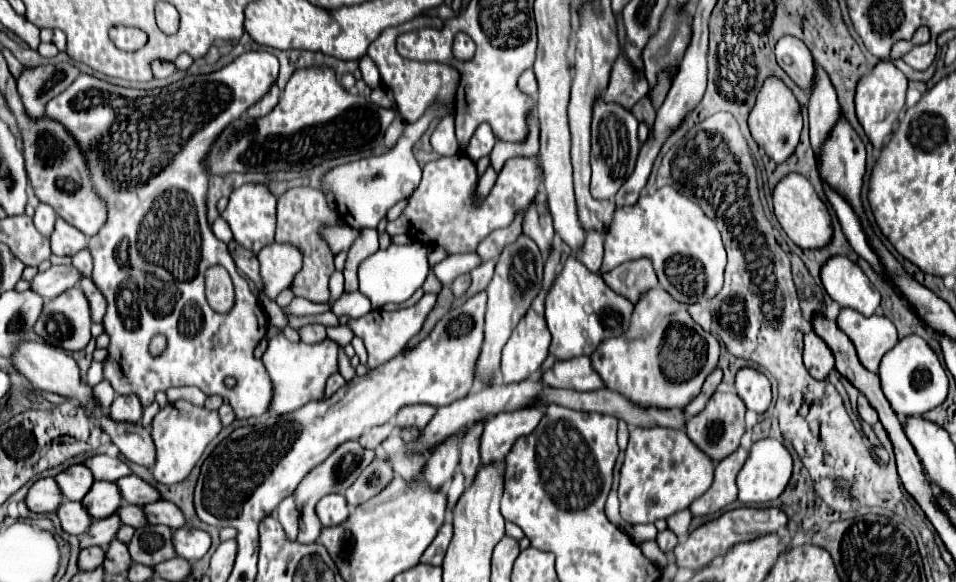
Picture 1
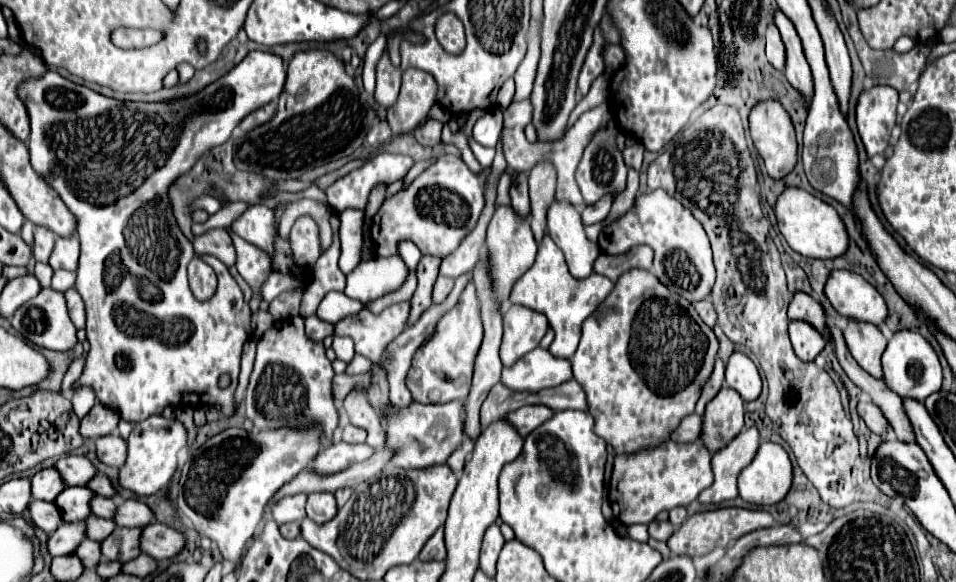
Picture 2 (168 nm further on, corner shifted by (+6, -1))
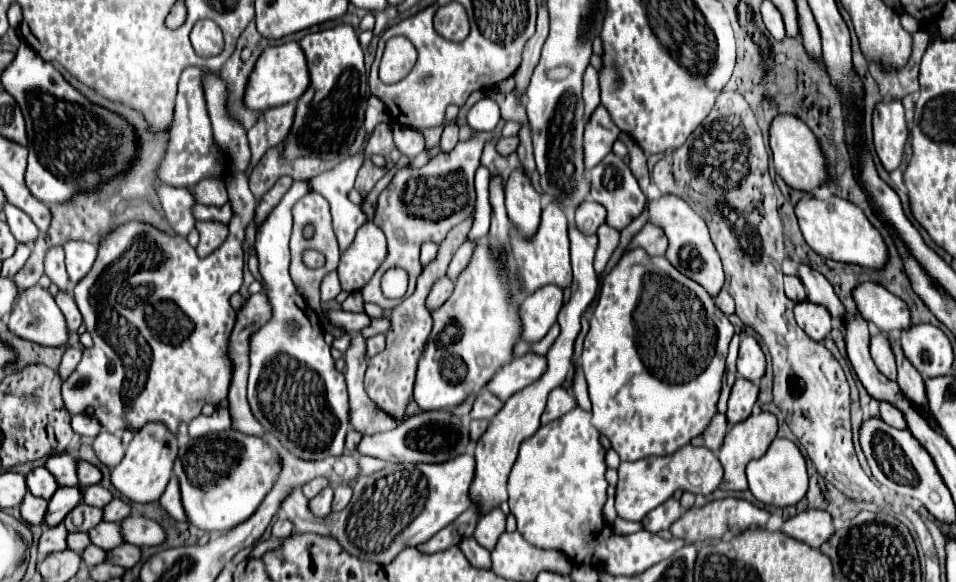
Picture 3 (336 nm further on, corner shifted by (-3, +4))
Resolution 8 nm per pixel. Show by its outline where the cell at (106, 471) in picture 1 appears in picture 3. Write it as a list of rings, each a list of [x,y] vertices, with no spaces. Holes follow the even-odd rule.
[[[56,454],[46,458],[44,468],[48,472],[52,472],[52,476],[56,478],[56,482],[60,486],[78,486],[76,480],[76,456],[72,454]]]

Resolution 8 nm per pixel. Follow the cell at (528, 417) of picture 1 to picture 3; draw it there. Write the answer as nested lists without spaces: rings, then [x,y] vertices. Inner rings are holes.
[[[566,388],[552,390],[550,396],[548,396],[548,406],[546,406],[544,414],[542,414],[542,424],[548,424],[548,422],[564,416],[572,408],[576,408],[576,400],[572,398],[572,394]]]

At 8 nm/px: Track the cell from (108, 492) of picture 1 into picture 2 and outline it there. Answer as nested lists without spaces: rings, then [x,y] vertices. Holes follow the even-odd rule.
[[[67,487],[55,499],[55,505],[59,505],[59,509],[63,509],[63,519],[67,523],[85,521],[91,515],[93,495],[95,493],[89,487]]]

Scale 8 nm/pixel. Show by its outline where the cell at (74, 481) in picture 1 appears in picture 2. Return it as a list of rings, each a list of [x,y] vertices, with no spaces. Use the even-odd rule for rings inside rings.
[[[55,467],[51,469],[43,469],[33,477],[33,485],[31,485],[31,493],[33,499],[43,499],[43,501],[55,501],[57,495],[65,489],[65,481],[63,477],[57,473]]]

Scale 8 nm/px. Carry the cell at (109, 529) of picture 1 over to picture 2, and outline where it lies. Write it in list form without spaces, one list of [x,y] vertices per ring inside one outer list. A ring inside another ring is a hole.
[[[63,523],[55,533],[49,535],[47,547],[53,557],[57,555],[71,555],[87,537],[85,523]]]

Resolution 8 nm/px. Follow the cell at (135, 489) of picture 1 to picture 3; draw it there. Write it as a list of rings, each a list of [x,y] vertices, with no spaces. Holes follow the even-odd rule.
[[[84,460],[76,462],[76,472],[78,472],[78,484],[82,488],[90,486],[90,484],[98,484],[102,480],[100,470],[96,466],[92,466],[90,462],[84,462]]]

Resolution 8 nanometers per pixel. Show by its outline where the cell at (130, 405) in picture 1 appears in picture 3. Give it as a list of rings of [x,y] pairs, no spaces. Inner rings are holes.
[[[82,412],[82,414],[76,414],[72,416],[72,430],[80,436],[90,436],[90,438],[96,438],[98,432],[100,432],[100,424],[94,420],[94,416]]]

